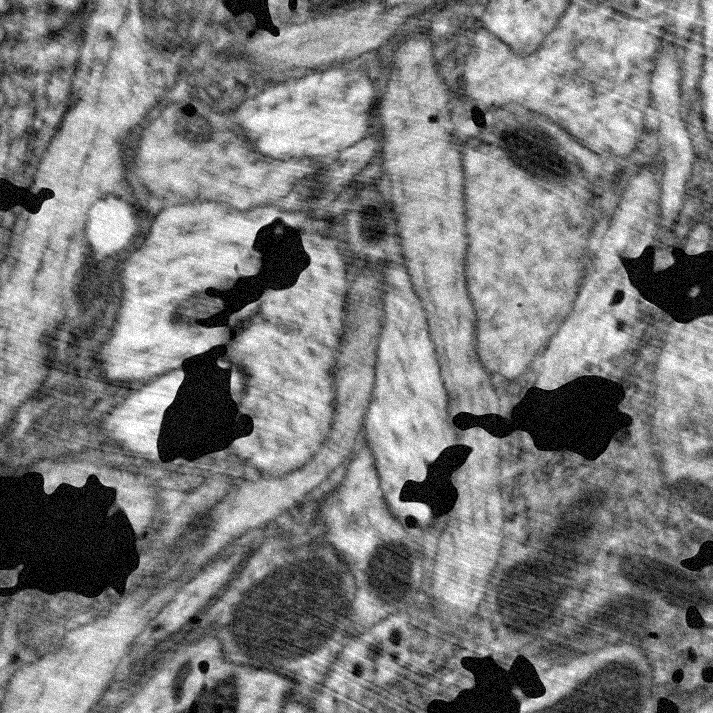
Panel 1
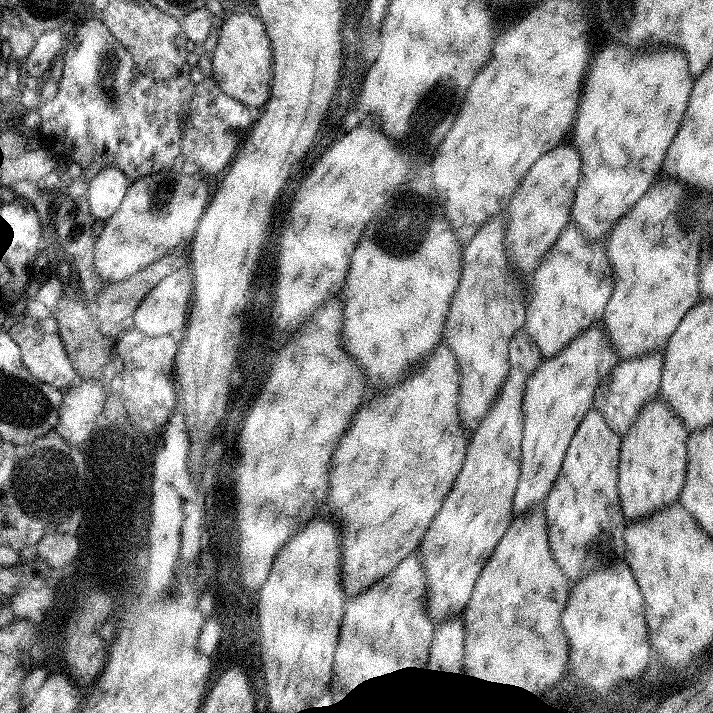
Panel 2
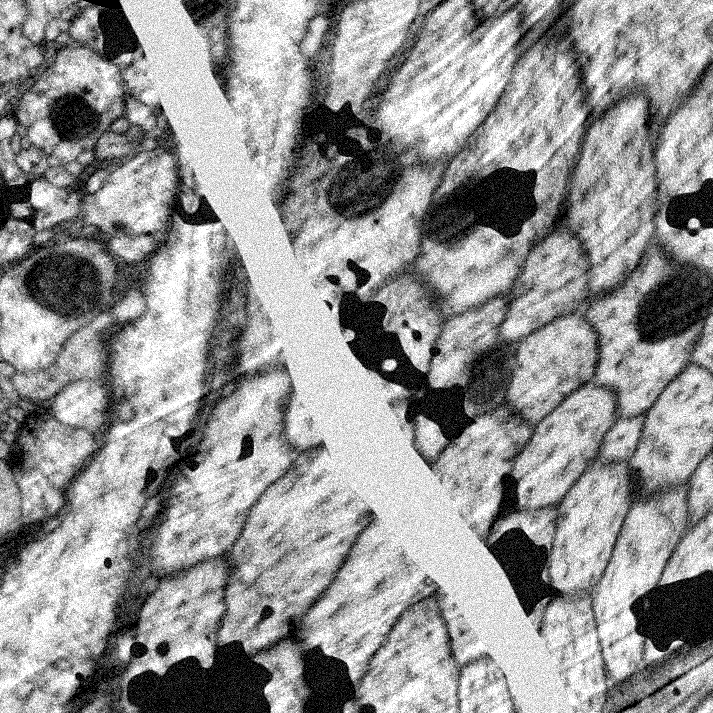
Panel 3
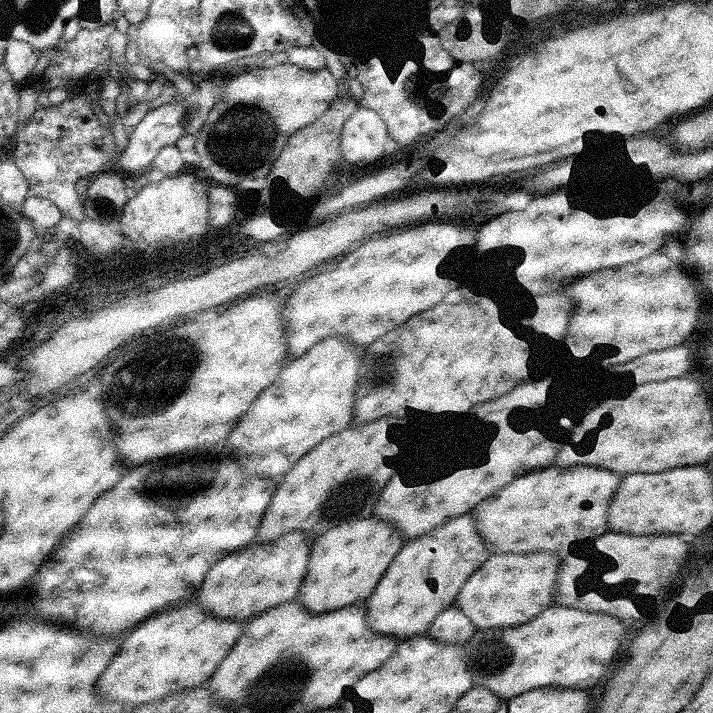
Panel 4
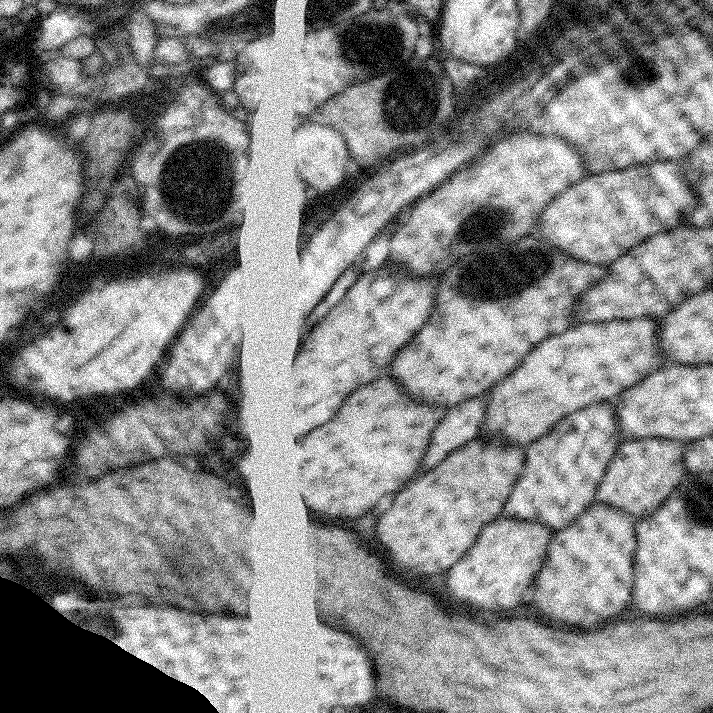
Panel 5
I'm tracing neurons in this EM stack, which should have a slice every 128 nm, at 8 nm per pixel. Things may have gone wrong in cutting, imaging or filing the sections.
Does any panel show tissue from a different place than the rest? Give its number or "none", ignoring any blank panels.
1

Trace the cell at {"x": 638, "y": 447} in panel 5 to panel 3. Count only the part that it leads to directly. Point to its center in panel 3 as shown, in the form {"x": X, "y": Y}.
{"x": 591, "y": 516}

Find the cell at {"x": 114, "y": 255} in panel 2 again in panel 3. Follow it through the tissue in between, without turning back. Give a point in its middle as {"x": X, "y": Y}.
{"x": 40, "y": 298}

